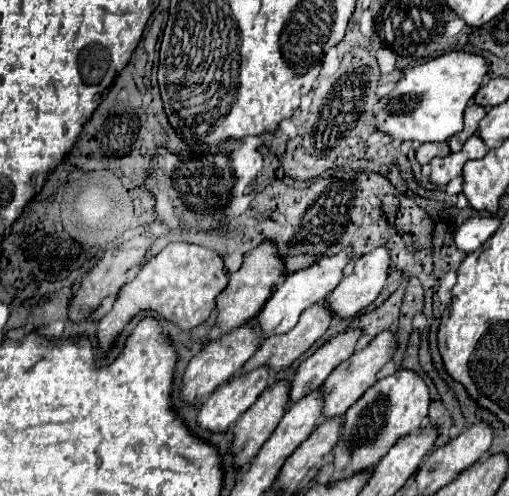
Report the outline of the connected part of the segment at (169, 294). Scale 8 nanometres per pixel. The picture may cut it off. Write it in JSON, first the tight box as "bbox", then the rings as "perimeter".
{"bbox":[98,242,228,354],"perimeter":[[[188,242],[168,244],[162,252],[142,264],[138,276],[132,282],[122,286],[112,310],[98,322],[98,348],[106,354],[114,346],[116,338],[124,332],[126,324],[140,312],[156,314],[158,318],[174,322],[182,332],[200,326],[212,314],[216,296],[224,290],[226,282],[228,274],[224,272],[224,262],[214,250]]]}

